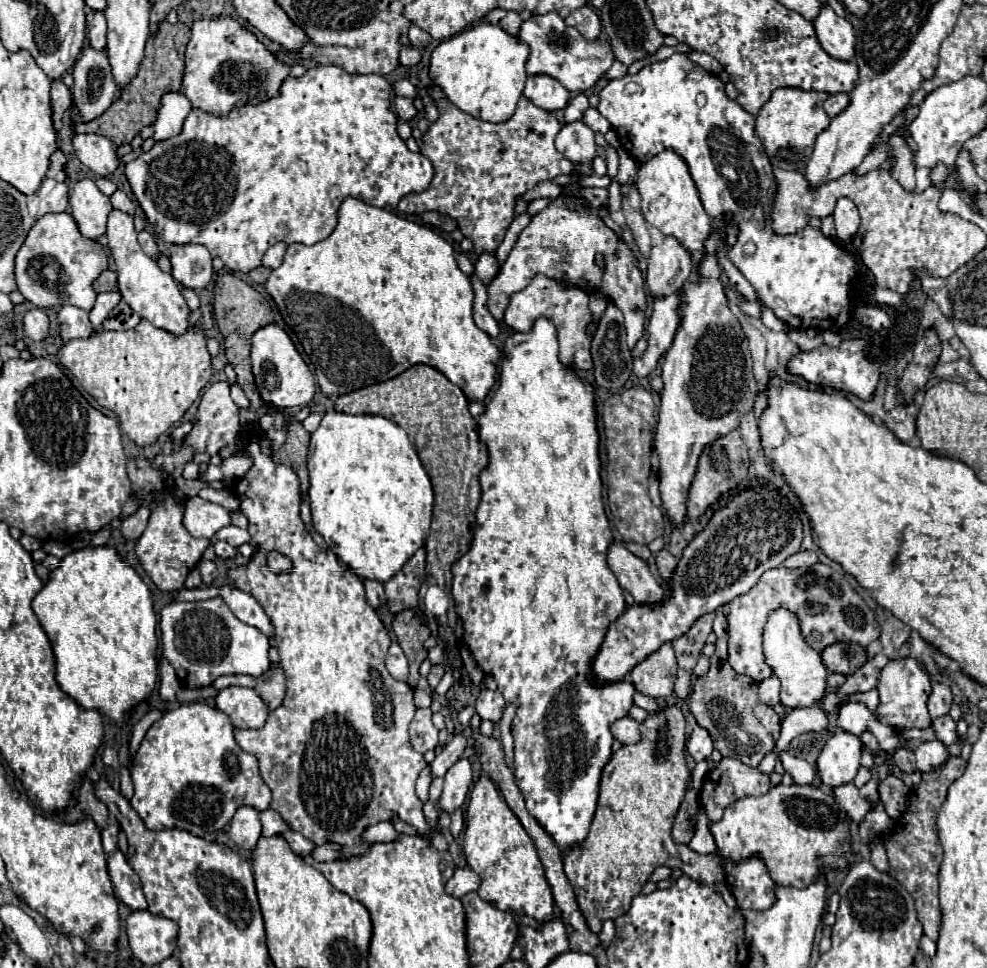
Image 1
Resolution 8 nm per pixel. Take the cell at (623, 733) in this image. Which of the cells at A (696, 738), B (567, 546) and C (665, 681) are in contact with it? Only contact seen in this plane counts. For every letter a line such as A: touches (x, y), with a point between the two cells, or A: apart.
A: apart
B: touches (614, 722)
C: apart

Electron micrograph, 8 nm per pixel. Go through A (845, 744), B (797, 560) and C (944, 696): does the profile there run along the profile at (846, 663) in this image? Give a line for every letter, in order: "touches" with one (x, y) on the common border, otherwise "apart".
A: apart
B: apart
C: apart

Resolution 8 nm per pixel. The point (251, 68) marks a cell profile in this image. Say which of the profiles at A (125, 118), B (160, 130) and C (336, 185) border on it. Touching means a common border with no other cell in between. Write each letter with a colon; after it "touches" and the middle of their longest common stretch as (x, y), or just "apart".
A: touches (184, 58)
B: touches (187, 97)
C: touches (244, 105)

